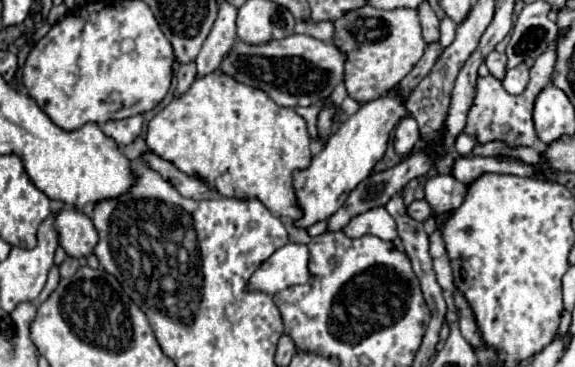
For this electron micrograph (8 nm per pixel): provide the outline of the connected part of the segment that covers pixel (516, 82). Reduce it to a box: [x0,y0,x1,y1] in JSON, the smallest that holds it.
[503,64,529,94]

